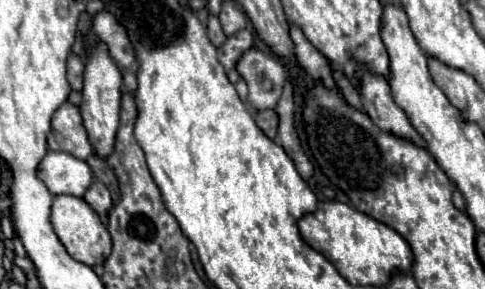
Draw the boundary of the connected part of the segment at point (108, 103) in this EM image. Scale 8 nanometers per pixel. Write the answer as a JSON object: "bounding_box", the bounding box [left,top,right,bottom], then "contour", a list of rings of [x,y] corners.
{"bounding_box":[82,49,122,159],"contour":[[[98,49],[94,57],[88,57],[86,61],[86,71],[84,71],[84,89],[82,89],[82,117],[84,117],[84,127],[88,131],[88,139],[92,143],[94,155],[106,159],[114,151],[114,139],[116,139],[116,129],[118,129],[118,113],[120,113],[120,85],[122,85],[122,75],[120,69]]]}

